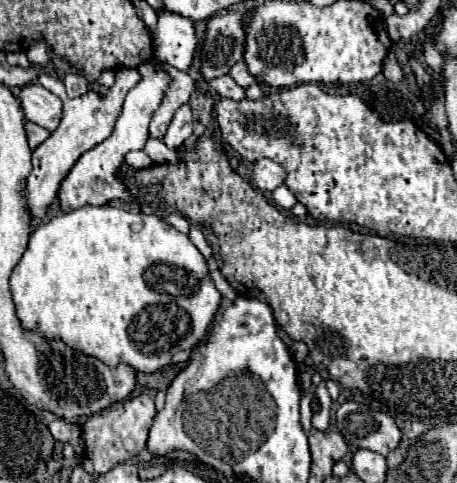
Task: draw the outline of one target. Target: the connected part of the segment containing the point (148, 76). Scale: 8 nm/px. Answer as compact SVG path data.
M142 63L138 67L138 71L142 73L142 81L134 89L130 89L130 93L126 95L122 113L120 113L118 121L116 121L116 127L114 127L112 135L106 141L98 143L96 147L88 149L74 163L74 167L68 171L68 175L62 179L60 189L58 189L58 205L60 205L62 213L78 209L84 203L88 203L88 205L106 205L106 203L118 199L118 201L124 201L124 203L148 205L160 217L168 217L170 215L170 211L166 207L148 203L142 197L132 197L132 193L128 191L128 187L124 185L124 181L118 177L120 167L124 165L124 157L130 151L134 151L134 149L144 149L146 139L148 139L148 123L152 119L152 113L158 109L158 105L160 105L160 101L164 97L164 91L166 91L166 87L170 83L170 75L164 73L164 71L154 71L150 63Z

